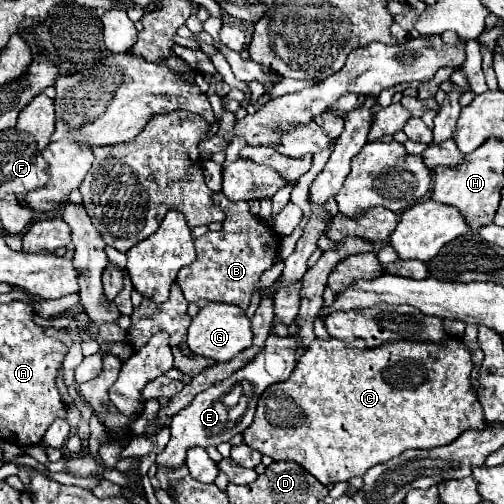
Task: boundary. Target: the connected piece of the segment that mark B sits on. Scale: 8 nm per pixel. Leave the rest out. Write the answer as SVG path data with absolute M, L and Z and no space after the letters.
M222 192L214 194L214 202L224 210L226 220L220 232L208 232L194 240L196 244L196 262L184 266L178 272L178 284L188 302L208 300L208 302L224 302L248 308L250 298L258 286L258 278L266 272L280 248L280 238L258 218L254 218L248 210L248 202L232 202Z

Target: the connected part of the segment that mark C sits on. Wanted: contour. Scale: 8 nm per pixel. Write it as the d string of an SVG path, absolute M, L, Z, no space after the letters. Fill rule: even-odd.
M456 338L456 344L452 342L444 342L444 344L432 344L432 342L390 342L386 346L378 346L378 348L344 348L340 342L336 340L314 340L308 344L308 350L304 350L304 354L298 358L298 364L294 368L294 372L290 374L290 378L286 382L278 382L268 386L268 390L264 390L264 394L258 400L258 410L254 416L254 422L248 430L244 430L244 442L262 452L264 456L270 456L274 460L292 460L298 462L304 470L308 470L318 482L322 482L324 486L328 484L336 484L336 482L348 482L354 476L362 476L368 468L380 464L380 462L388 462L394 456L402 454L404 450L410 448L436 448L436 446L446 446L448 442L454 442L464 430L470 428L484 428L484 412L482 406L478 402L478 398L472 394L470 390L470 370L472 370L472 360L470 360L470 352L464 344L462 338Z

